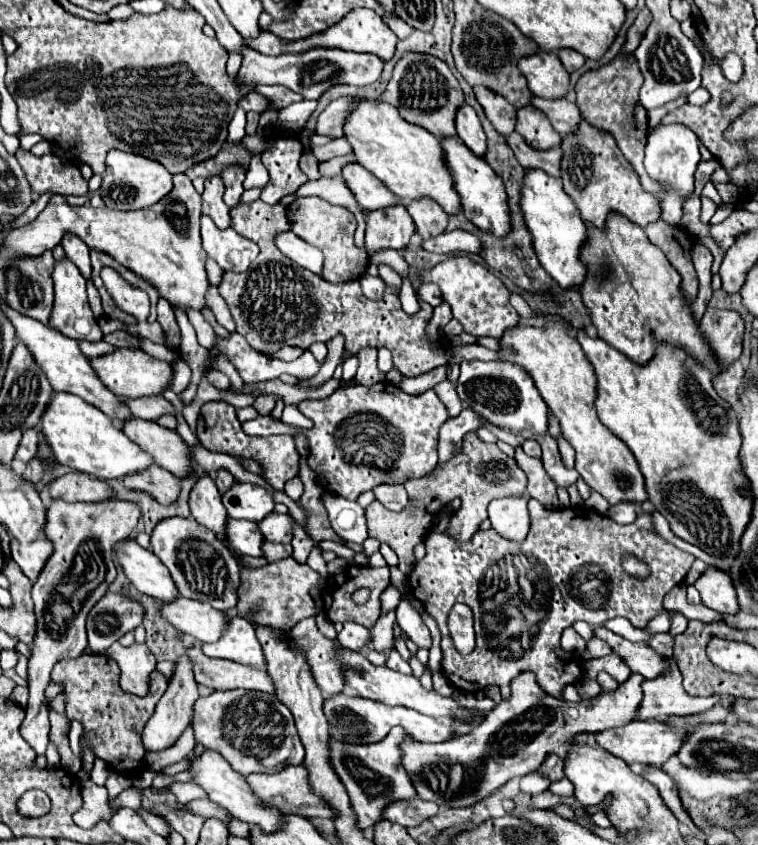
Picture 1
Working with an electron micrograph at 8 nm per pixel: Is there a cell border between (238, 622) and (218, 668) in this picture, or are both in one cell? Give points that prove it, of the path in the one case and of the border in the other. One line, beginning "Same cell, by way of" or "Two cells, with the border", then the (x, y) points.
Two cells, with the border (202, 644), (203, 653), (205, 655), (208, 655), (209, 657), (228, 659), (232, 662), (240, 663), (241, 665), (248, 665), (251, 667), (266, 667)

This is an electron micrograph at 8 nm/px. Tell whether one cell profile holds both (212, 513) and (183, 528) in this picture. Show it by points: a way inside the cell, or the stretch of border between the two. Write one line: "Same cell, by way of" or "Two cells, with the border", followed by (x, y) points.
Two cells, with the border (191, 516), (197, 523), (211, 530), (212, 534), (215, 534), (215, 537), (231, 552), (236, 562), (241, 564)

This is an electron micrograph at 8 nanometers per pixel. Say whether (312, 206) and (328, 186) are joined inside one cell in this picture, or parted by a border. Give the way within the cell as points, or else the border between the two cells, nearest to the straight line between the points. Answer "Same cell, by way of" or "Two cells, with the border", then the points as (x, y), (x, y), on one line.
Two cells, with the border (297, 198), (317, 196), (333, 205), (344, 207), (344, 210), (349, 210), (358, 221), (358, 227), (354, 236), (355, 241)

